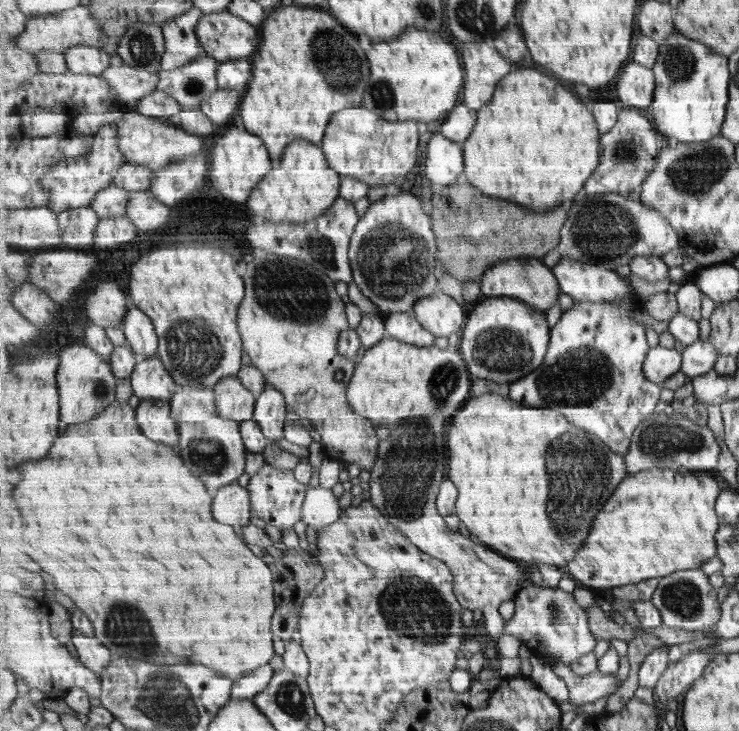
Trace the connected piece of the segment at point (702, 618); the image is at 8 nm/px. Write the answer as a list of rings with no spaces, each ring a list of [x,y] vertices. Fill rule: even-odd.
[[[700,569],[679,571],[664,577],[660,580],[652,601],[661,612],[664,625],[669,627],[707,632],[723,616],[719,592],[711,584],[710,576]]]

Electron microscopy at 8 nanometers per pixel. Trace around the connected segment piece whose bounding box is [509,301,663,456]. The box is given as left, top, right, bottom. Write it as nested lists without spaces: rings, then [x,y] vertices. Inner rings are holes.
[[[576,301],[552,328],[545,362],[525,378],[511,383],[509,398],[528,407],[555,409],[578,428],[597,436],[611,451],[625,456],[637,428],[651,417],[661,400],[663,385],[653,382],[643,372],[650,349],[645,325],[635,320],[630,306]]]

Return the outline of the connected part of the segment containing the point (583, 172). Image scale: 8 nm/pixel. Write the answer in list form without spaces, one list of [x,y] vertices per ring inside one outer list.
[[[533,68],[509,73],[496,90],[489,106],[478,110],[477,124],[463,143],[467,182],[487,196],[507,199],[535,213],[549,212],[563,202],[571,205],[601,164],[601,132],[594,113],[559,80]]]

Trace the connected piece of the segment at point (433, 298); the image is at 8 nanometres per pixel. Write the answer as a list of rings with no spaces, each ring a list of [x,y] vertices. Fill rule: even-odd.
[[[441,292],[419,299],[413,313],[429,332],[438,337],[448,338],[453,332],[461,334],[465,322],[468,322],[463,306],[457,304],[451,296],[446,297]]]

